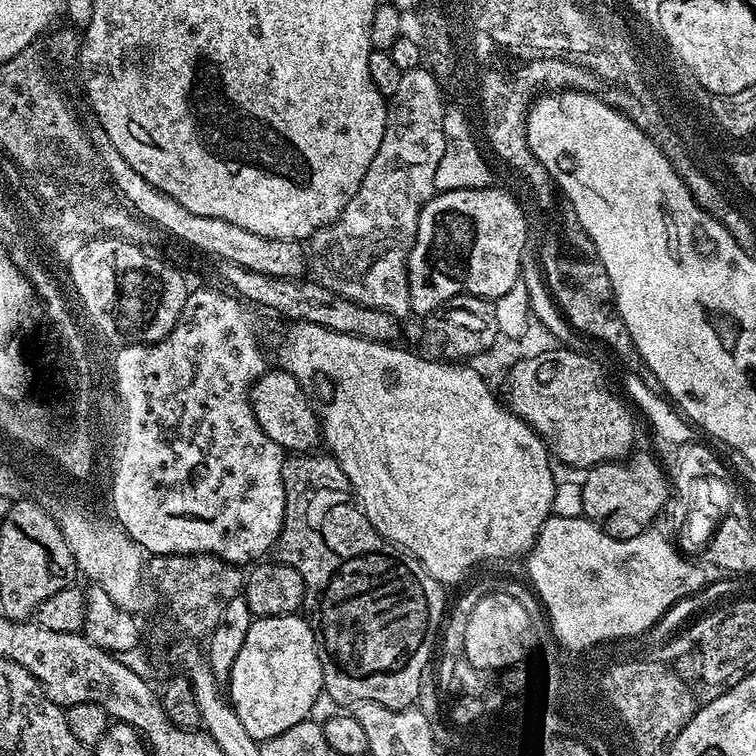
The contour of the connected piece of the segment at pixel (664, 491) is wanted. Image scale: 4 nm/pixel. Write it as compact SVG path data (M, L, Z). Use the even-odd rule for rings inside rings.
M639 450L633 451L627 458L596 464L587 469L583 476L579 511L606 534L619 540L649 531L668 500L668 488L670 492L670 476L668 480L667 474L650 453Z

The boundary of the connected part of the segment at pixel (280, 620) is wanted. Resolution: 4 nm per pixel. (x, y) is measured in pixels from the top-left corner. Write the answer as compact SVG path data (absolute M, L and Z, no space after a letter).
M300 614L253 619L226 683L226 695L242 726L246 726L246 734L250 734L250 738L258 742L263 742L290 730L290 726L298 726L298 722L313 715L312 707L323 692L324 675L316 649L316 635L312 633L307 619Z

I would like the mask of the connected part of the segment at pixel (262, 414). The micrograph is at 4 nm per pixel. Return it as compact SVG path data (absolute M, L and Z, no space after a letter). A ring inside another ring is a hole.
M269 370L263 372L254 382L250 397L254 418L258 418L258 426L276 445L292 454L308 454L312 448L322 440L320 420L316 416L316 409L302 386L289 372L283 370Z

